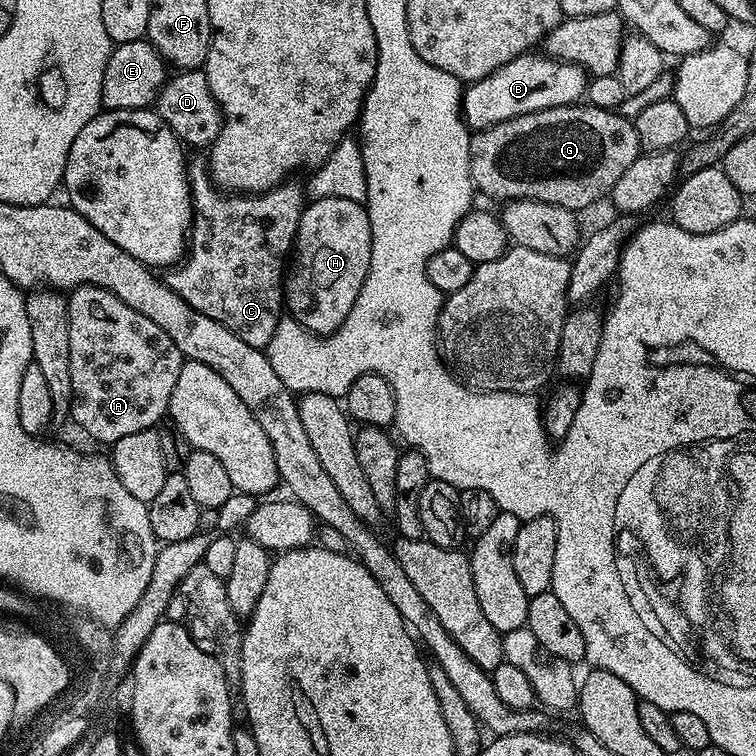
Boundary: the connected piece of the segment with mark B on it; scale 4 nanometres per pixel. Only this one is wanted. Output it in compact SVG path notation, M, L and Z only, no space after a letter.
M525 54L514 58L510 62L506 62L506 66L494 70L494 74L481 80L473 80L463 89L462 115L470 129L489 128L492 124L506 122L510 118L518 118L522 114L534 114L538 110L574 104L585 95L590 77L584 69L565 60L554 60L547 54L536 55Z

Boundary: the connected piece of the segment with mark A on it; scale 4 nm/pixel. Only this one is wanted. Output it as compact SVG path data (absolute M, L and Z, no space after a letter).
M84 284L81 288L71 289L67 299L70 324L70 375L73 382L71 419L76 420L87 433L92 434L96 442L101 445L104 443L105 446L115 444L118 438L126 438L126 434L138 434L138 430L156 428L168 416L170 394L174 394L174 382L178 382L178 374L184 365L185 358L178 350L178 346L174 346L174 342L170 342L166 330L158 330L158 326L154 326L154 322L150 322L150 318L142 318L142 314L138 314L138 310L126 306L126 302L122 302L122 298L110 294L110 290L102 290L98 286Z

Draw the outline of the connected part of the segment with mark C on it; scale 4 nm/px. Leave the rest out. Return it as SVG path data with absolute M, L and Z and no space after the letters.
M193 159L188 166L192 226L188 233L186 259L177 263L166 276L170 290L194 306L194 310L206 314L206 318L214 318L214 322L222 322L222 326L238 334L242 342L250 342L250 346L261 350L267 349L270 338L274 338L274 330L286 308L283 285L286 261L296 243L298 222L306 203L303 190L292 183L285 182L259 194L229 194L212 183L203 159Z

